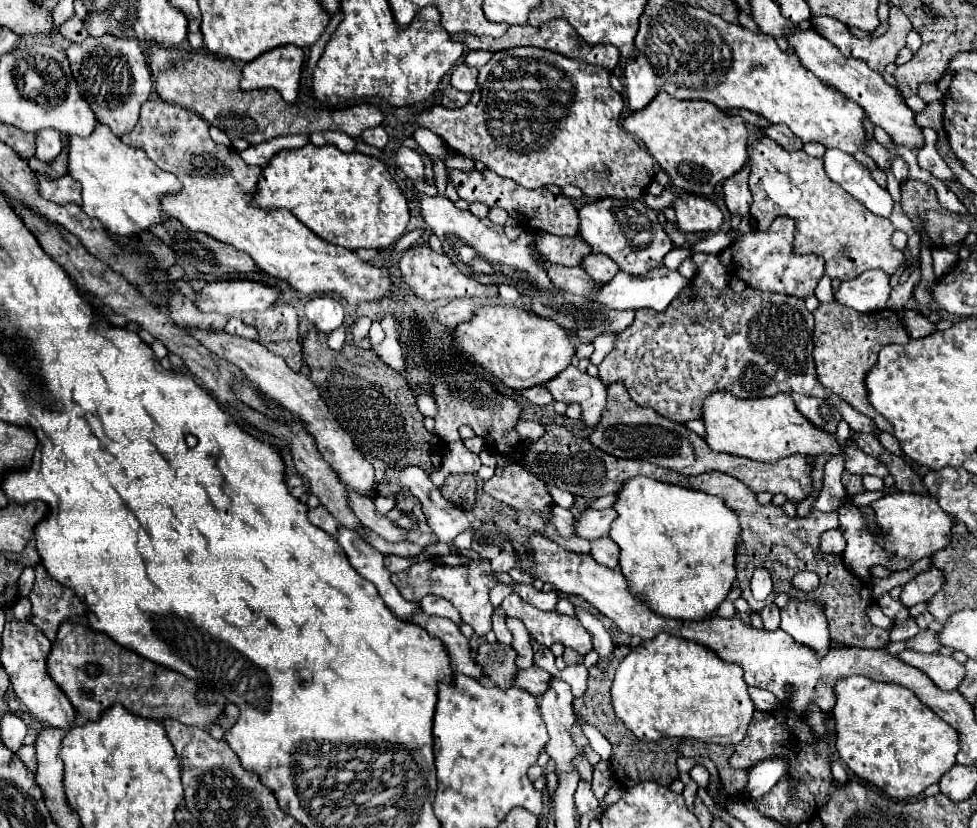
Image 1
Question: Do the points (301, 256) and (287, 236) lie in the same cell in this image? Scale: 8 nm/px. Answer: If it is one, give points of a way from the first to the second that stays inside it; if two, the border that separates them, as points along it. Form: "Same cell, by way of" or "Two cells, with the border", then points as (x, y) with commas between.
Same cell, by way of (292, 248)

